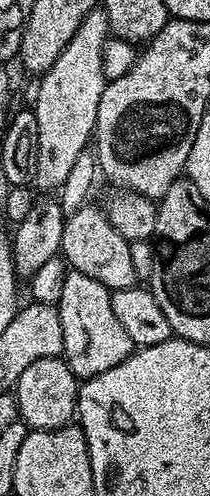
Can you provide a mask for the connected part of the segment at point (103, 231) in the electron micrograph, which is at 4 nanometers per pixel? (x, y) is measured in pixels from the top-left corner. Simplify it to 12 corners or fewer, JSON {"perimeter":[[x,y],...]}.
{"perimeter":[[104,207],[66,215],[60,255],[111,290],[138,283]]}

